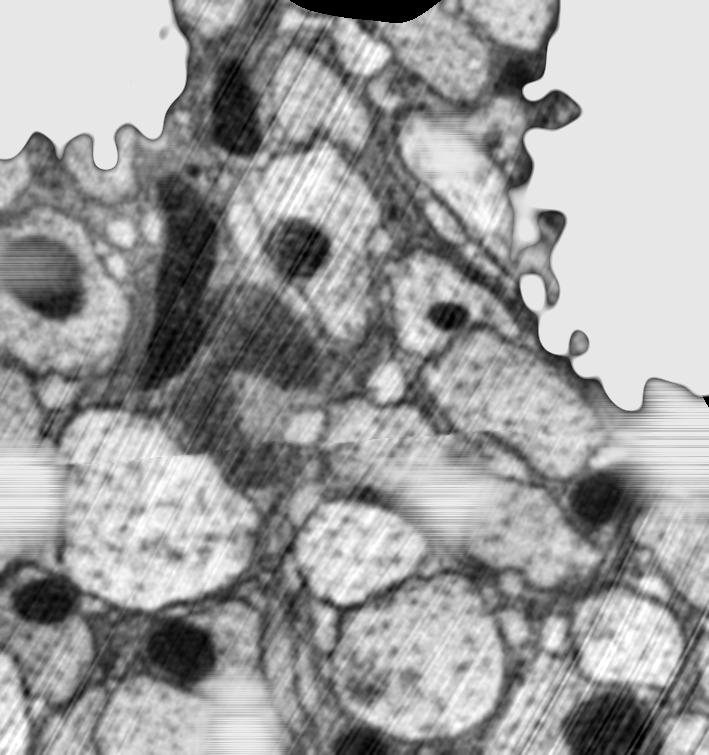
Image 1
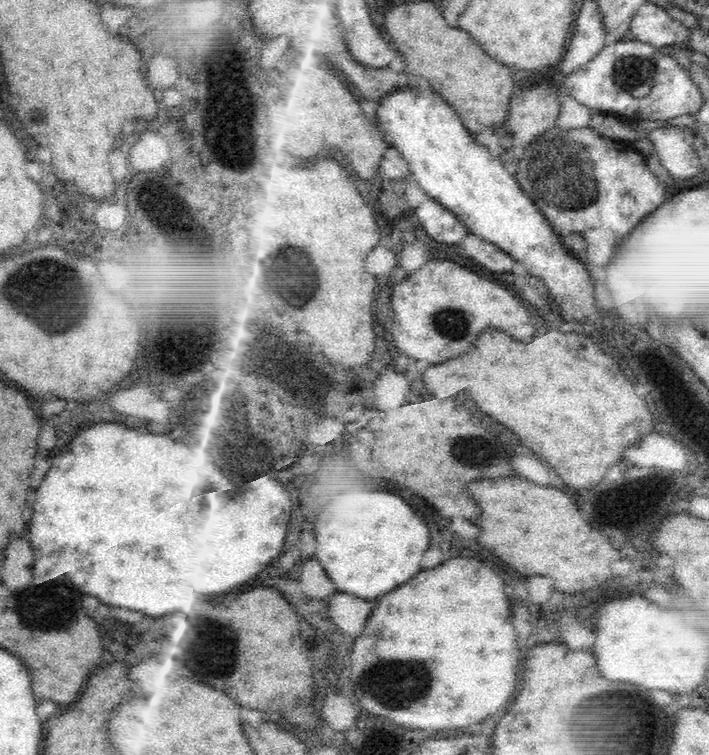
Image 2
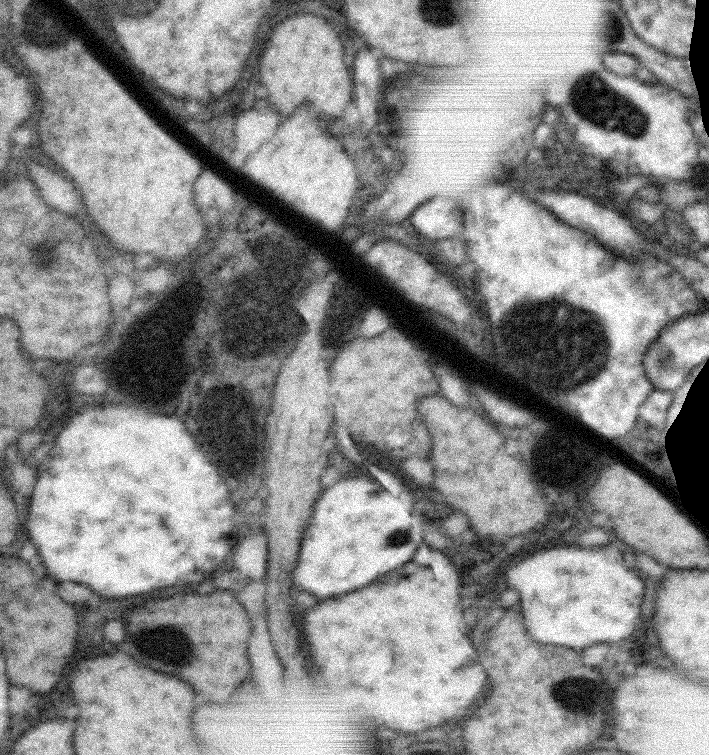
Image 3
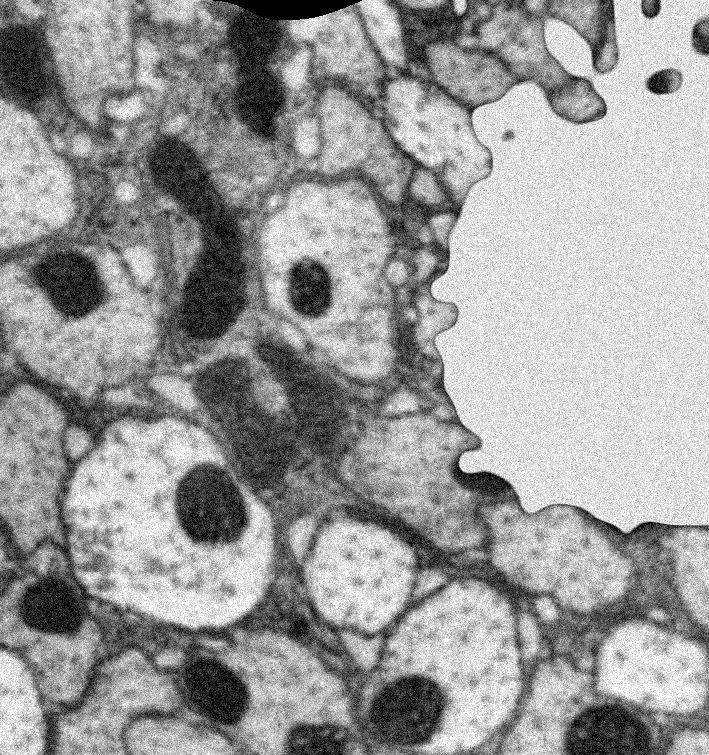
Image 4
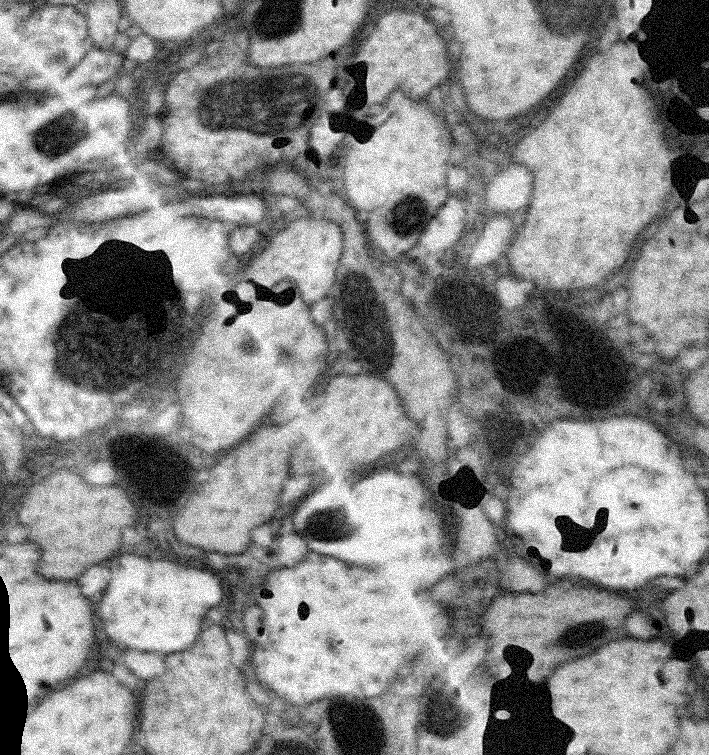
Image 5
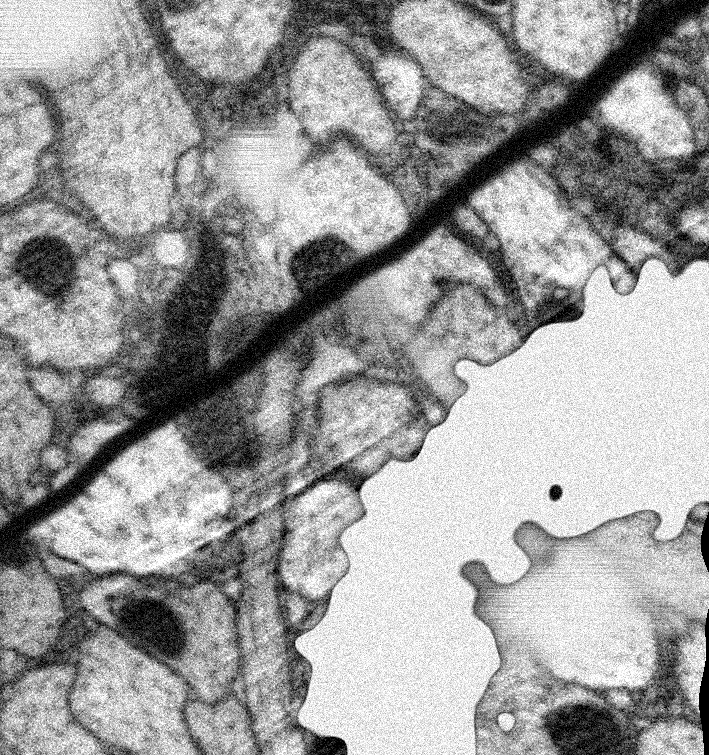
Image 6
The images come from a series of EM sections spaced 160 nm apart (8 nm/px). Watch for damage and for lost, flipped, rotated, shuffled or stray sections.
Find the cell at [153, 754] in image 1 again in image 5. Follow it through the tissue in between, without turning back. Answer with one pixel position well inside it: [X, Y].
[620, 702]

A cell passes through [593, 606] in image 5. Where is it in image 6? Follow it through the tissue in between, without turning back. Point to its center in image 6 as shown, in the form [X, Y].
[195, 634]

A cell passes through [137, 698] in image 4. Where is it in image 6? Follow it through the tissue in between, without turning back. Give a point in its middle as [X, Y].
[42, 731]

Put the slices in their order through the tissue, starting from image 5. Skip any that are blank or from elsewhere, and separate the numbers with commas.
5, 3, 6, 1, 2, 4

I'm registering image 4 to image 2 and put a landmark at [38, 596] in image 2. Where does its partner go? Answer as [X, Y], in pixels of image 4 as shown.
[35, 590]

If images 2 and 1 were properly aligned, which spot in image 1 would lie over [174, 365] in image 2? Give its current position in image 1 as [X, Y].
[179, 348]

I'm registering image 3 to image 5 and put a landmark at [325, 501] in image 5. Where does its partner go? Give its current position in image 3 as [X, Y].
[391, 504]

